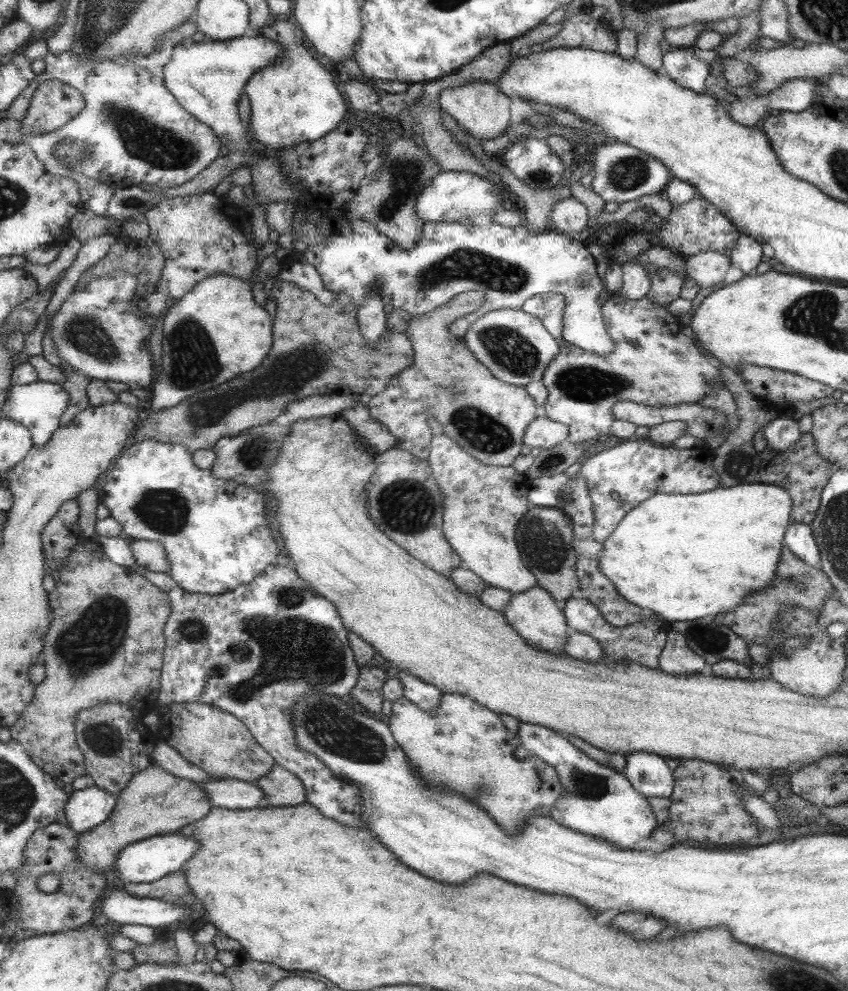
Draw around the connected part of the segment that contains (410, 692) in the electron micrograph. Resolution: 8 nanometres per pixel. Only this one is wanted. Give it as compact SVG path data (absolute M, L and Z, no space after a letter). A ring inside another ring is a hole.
M386 665L386 669L392 676L398 677L402 681L404 697L413 701L418 708L424 709L426 712L436 712L443 694L440 689L416 678L416 676L412 676L412 674L406 674L404 670L393 671L389 669L389 665Z

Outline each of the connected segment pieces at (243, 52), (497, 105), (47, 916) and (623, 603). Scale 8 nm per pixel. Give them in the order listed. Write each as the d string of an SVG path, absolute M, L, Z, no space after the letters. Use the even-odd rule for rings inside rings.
M249 33L232 40L198 42L188 48L176 45L164 67L166 88L190 115L213 128L222 144L226 144L226 151L248 152L250 140L240 115L244 86L252 74L260 68L270 68L280 56L282 44L278 41Z
M474 79L468 85L442 91L439 104L441 110L454 117L474 138L486 141L497 138L508 128L510 99L494 82Z
M55 823L47 828L36 830L32 840L26 846L24 856L29 858L29 863L26 867L18 872L19 882L14 896L19 898L18 908L20 910L16 913L16 922L18 922L19 930L30 930L36 934L46 935L47 933L64 933L70 929L80 929L88 925L92 925L96 914L98 914L98 906L100 900L105 896L105 893L110 888L107 876L90 870L86 864L81 862L78 852L80 852L80 836L72 828L65 825ZM48 874L58 874L63 881L62 889L59 892L43 892L39 888L40 878Z
M578 556L577 575L584 599L590 601L612 626L625 627L648 616L660 618L626 600L613 581L602 572L598 560Z

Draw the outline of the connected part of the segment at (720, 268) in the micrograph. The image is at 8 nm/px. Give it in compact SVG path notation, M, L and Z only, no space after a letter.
M704 251L687 258L683 275L695 280L700 288L712 287L724 281L732 258L718 251Z

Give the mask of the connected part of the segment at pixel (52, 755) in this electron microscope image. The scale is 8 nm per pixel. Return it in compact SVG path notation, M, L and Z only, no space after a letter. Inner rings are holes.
M91 539L88 544L80 544L74 555L70 555L70 563L59 572L58 588L51 592L55 618L44 638L43 656L47 677L37 685L33 703L12 727L13 740L24 744L29 749L30 756L33 756L46 772L63 780L65 784L72 784L80 776L88 775L86 755L77 737L78 716L82 711L102 703L126 704L134 709L136 704L142 706L144 702L144 710L154 706L158 690L161 690L166 648L165 626L173 613L168 594L153 581L149 581L134 569L114 562L106 552L102 559L100 553L94 550L102 550L96 540Z

